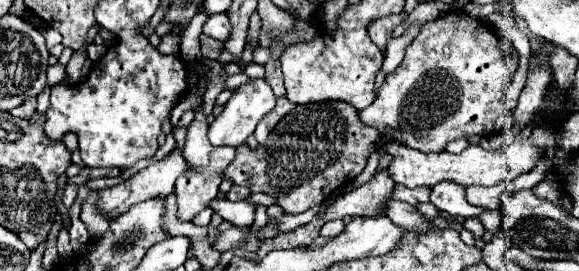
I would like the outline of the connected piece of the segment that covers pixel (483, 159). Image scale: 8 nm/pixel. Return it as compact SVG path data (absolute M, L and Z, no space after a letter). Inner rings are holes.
M530 140L524 142L510 142L502 146L500 150L488 152L482 146L468 146L460 154L450 154L450 152L416 152L414 148L388 142L386 144L388 154L394 156L394 162L388 166L392 178L396 184L404 184L406 188L416 188L416 186L428 186L434 188L442 180L454 180L462 186L472 186L472 184L482 184L482 186L494 186L504 180L514 180L520 174L532 170L540 158L540 148L532 144Z

